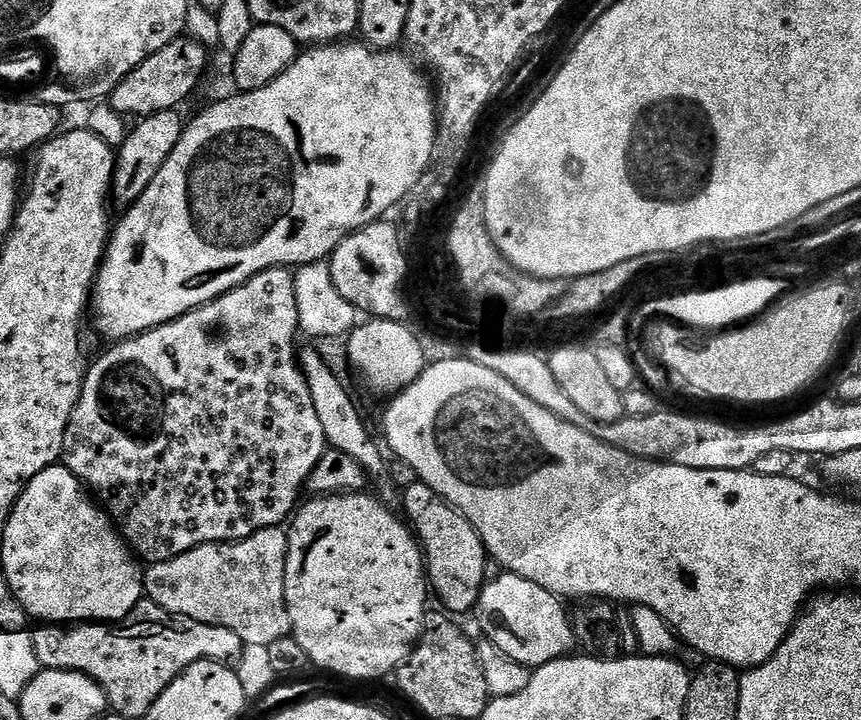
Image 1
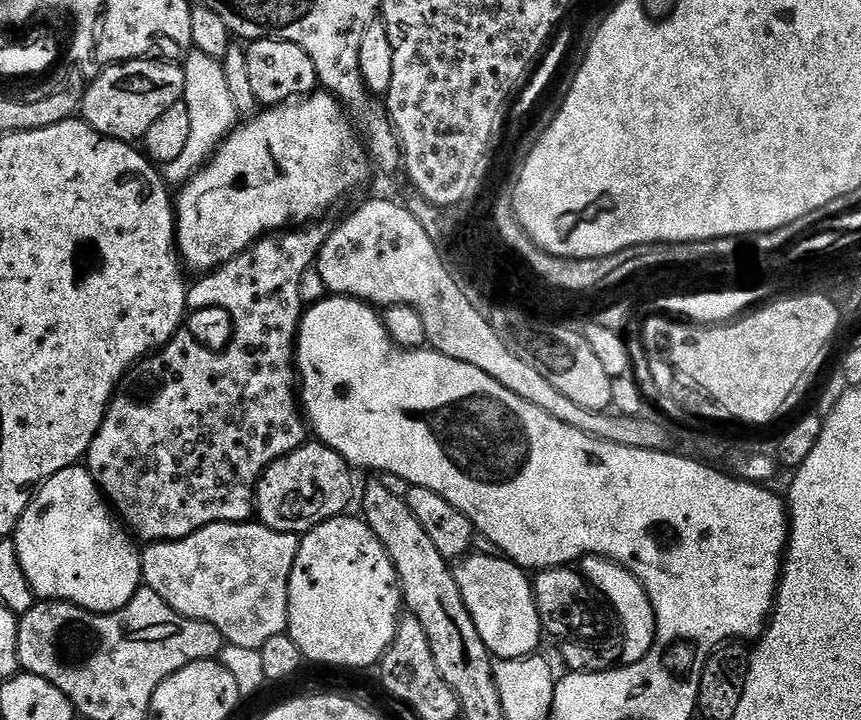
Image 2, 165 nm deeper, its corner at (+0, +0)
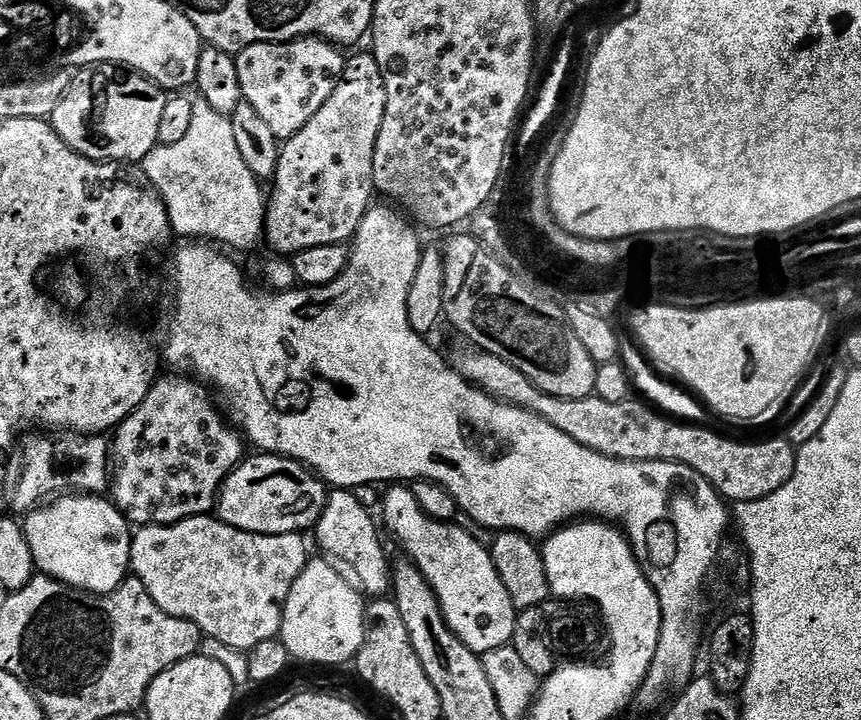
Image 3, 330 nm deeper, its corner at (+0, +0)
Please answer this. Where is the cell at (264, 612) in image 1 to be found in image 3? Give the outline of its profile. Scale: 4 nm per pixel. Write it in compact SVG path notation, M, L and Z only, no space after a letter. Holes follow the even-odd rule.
M212 514L195 516L177 524L150 524L135 529L130 550L130 572L140 579L150 598L154 598L154 602L166 610L166 614L194 622L194 626L198 626L207 639L226 642L226 646L231 648L247 650L258 646L258 642L279 637L290 586L294 586L298 574L302 574L310 559L304 539L299 532L273 536L250 534L222 523Z

